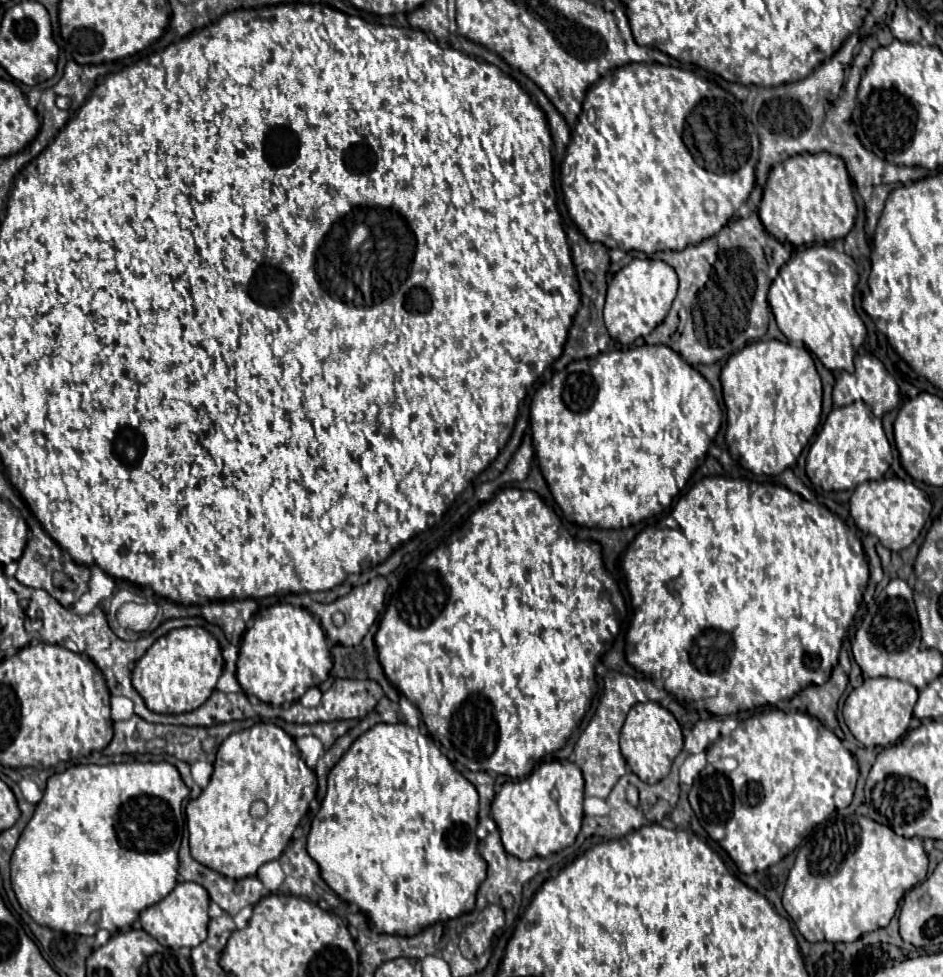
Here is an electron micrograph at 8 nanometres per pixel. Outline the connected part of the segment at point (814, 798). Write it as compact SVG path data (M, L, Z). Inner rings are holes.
M770 709L742 721L730 735L720 737L718 743L708 749L708 763L694 779L688 797L700 825L726 849L738 865L738 871L756 873L776 865L782 857L792 853L818 823L824 823L838 809L848 807L857 780L854 755L816 717L800 711L786 713Z

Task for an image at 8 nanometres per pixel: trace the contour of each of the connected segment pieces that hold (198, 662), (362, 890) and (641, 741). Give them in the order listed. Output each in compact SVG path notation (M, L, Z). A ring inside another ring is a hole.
M182 627L172 629L170 633L162 635L148 651L146 655L136 663L132 671L132 685L144 699L146 707L154 713L186 713L198 709L216 689L216 681L220 679L224 669L224 659L218 641L202 627Z
M398 721L394 725L378 723L370 731L366 731L366 735L360 735L346 751L346 755L332 767L328 775L326 797L322 801L318 815L314 817L314 823L308 835L308 853L320 865L322 879L330 885L330 889L336 891L348 903L356 903L360 911L370 919L370 923L378 927L378 931L386 931L390 935L416 935L426 925L454 919L474 909L476 891L482 879L486 877L486 861L476 851L478 847L478 839L474 833L476 825L478 825L478 793L474 785L452 767L448 757L442 755L440 746L423 734L420 728L410 727L404 721Z
M646 701L646 703L636 703L622 727L620 733L620 747L626 763L630 769L644 781L644 783L658 783L670 773L674 757L682 751L682 729L674 715L664 709L656 701Z

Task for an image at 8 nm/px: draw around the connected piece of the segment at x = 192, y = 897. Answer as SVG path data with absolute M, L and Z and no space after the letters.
M178 883L172 893L168 893L162 901L156 905L150 905L140 913L140 923L142 929L152 935L158 943L170 949L180 949L180 947L196 947L206 939L206 929L208 929L208 891L198 885L198 883Z

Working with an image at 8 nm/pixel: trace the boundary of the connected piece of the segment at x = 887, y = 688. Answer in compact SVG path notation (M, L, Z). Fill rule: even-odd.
M866 679L858 689L854 689L844 703L844 721L850 733L866 747L892 747L898 743L910 725L912 709L916 705L920 690L900 679Z

